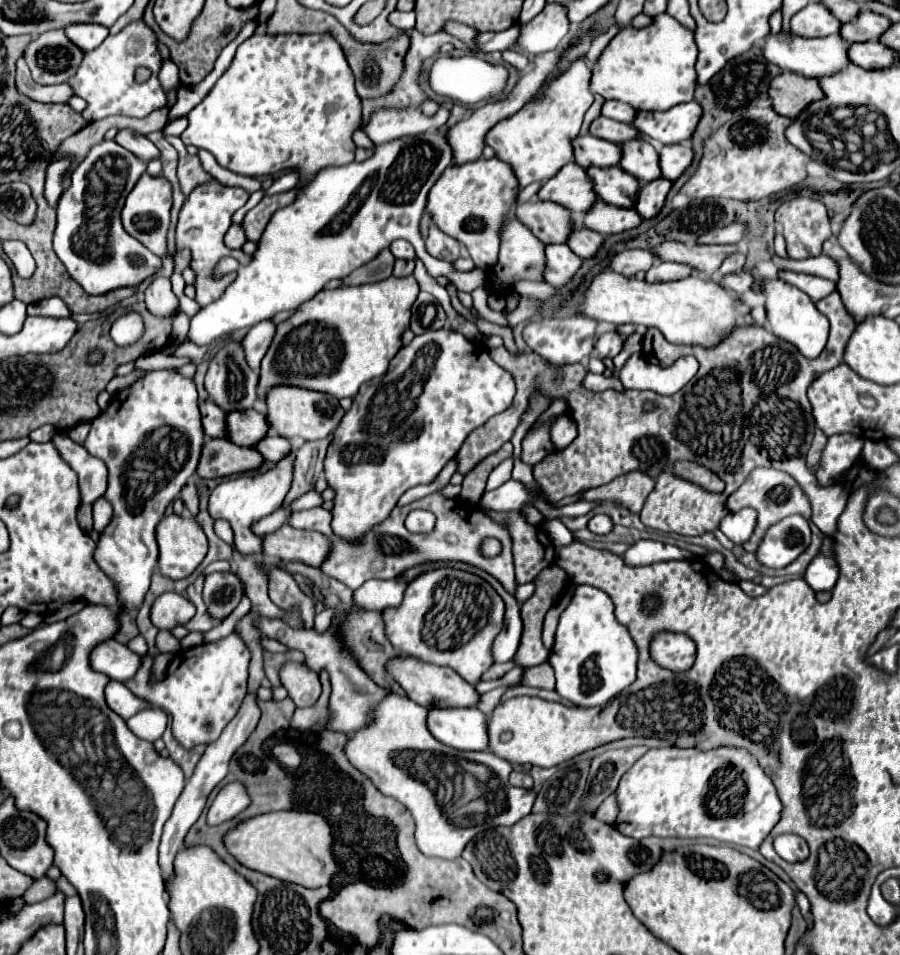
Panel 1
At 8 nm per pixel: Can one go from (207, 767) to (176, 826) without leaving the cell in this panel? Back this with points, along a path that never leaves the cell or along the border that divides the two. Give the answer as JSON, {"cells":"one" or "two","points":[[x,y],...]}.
{"cells":"one","points":[[200,776],[189,813]]}

